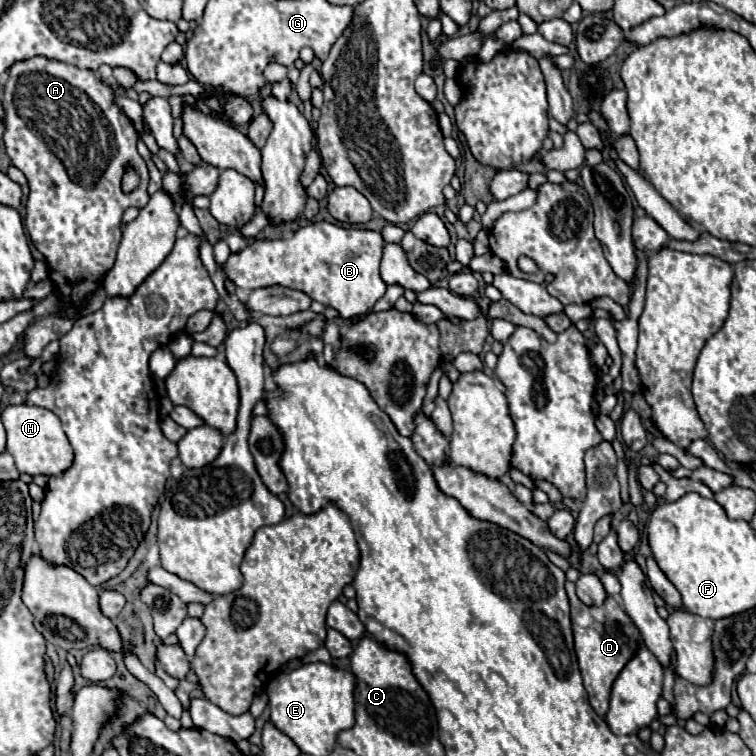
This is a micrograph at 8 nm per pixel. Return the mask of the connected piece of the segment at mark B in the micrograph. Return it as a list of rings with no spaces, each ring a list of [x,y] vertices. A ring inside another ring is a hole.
[[[309,222],[307,226],[299,228],[291,238],[281,240],[255,240],[253,244],[245,246],[239,252],[231,252],[227,262],[223,264],[223,274],[241,290],[257,290],[257,288],[271,288],[271,286],[285,286],[295,288],[299,292],[307,292],[311,300],[321,302],[329,308],[335,308],[341,318],[355,320],[363,318],[371,312],[373,304],[385,294],[385,282],[379,276],[379,262],[383,252],[383,238],[379,232],[373,230],[359,230],[359,228],[343,228],[331,222]]]

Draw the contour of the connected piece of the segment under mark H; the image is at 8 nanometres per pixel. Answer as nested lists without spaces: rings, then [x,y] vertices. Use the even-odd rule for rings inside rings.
[[[29,404],[7,406],[1,412],[1,420],[7,430],[7,452],[15,458],[19,472],[27,472],[31,476],[37,476],[37,474],[53,476],[53,474],[61,474],[71,466],[73,448],[67,440],[61,420],[51,410],[29,406]]]

